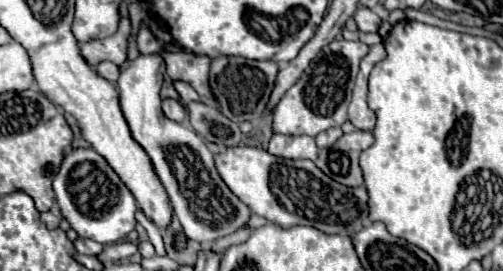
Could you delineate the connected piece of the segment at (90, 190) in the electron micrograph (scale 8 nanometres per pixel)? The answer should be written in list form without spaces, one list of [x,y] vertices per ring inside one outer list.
[[[72,147],[64,151],[60,171],[54,177],[54,195],[60,215],[80,235],[98,243],[116,243],[136,229],[136,199],[114,169],[92,147]]]

